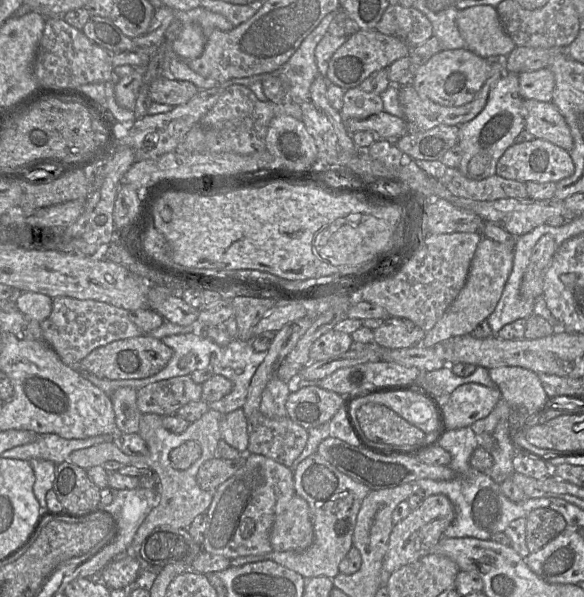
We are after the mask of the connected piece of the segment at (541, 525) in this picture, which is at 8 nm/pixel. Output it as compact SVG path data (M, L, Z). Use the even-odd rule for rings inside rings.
M550 508L531 511L526 521L526 544L530 553L539 551L567 528L565 518Z

